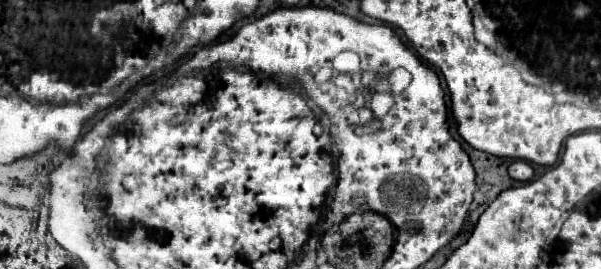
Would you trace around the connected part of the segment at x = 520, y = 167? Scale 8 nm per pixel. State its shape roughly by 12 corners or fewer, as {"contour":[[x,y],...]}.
{"contour":[[522,160],[512,162],[508,172],[518,182],[534,176],[532,166]]}

